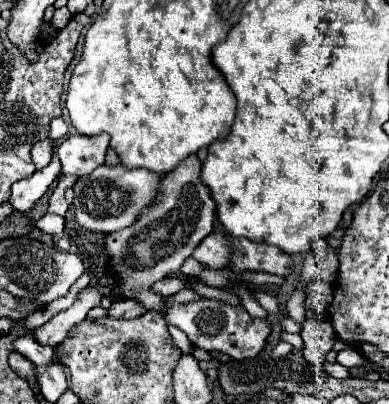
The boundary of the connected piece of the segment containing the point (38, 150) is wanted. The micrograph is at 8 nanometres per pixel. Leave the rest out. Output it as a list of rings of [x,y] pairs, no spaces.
[[[45,138],[45,140],[37,142],[33,146],[33,150],[31,150],[31,156],[33,156],[33,162],[35,162],[37,170],[45,168],[51,162],[51,158],[53,158],[53,140]]]

